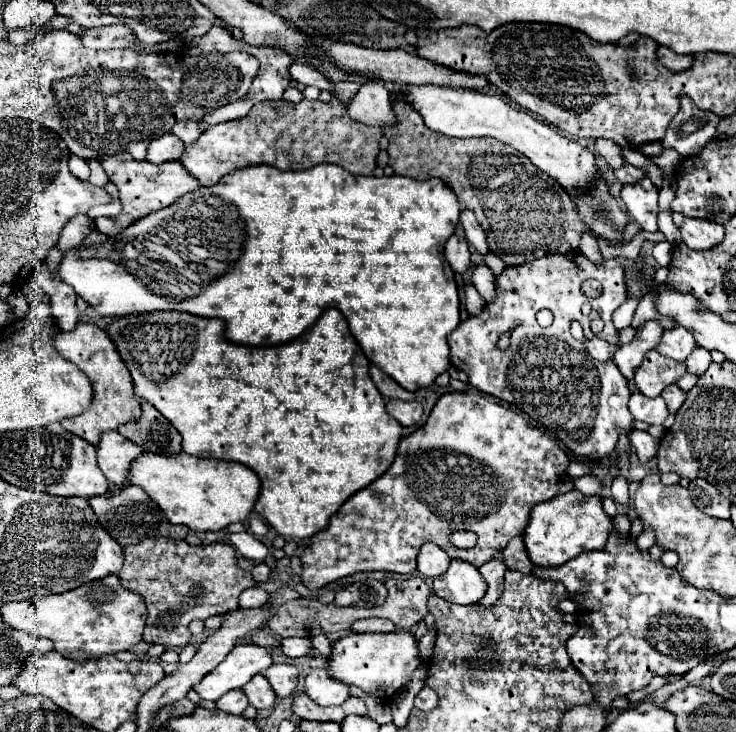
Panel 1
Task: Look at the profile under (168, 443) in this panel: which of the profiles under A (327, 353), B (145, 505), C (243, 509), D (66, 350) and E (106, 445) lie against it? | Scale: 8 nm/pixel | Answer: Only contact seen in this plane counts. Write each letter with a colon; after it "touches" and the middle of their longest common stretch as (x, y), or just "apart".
A: touches (166, 419)
B: apart
C: touches (162, 453)
D: touches (135, 419)
E: touches (130, 440)

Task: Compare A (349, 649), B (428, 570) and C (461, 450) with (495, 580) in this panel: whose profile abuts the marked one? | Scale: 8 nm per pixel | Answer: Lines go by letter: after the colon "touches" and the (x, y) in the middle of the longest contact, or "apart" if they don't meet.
A: apart
B: apart
C: touches (490, 559)

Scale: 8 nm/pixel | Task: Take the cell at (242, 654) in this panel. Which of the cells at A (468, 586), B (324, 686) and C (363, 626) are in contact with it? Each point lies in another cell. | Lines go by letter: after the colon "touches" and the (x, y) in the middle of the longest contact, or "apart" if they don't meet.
A: apart
B: apart
C: apart

